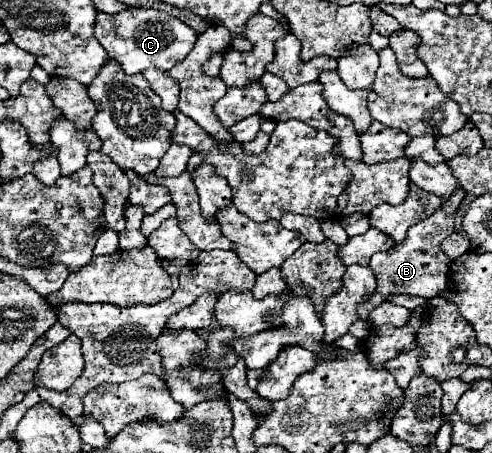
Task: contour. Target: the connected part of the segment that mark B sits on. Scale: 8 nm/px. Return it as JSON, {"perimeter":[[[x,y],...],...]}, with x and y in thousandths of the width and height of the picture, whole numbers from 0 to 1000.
{"perimeter":[[[925,426],[904,444],[904,453],[896,453],[880,475],[872,475],[868,483],[860,483],[856,492],[839,497],[827,510],[827,523],[819,528],[819,536],[807,536],[795,545],[795,554],[783,558],[762,558],[754,567],[754,594],[766,611],[766,642],[762,651],[754,651],[734,678],[730,678],[730,695],[738,709],[746,709],[750,691],[778,669],[791,651],[803,647],[831,647],[831,651],[852,651],[864,660],[888,656],[904,642],[909,634],[909,603],[913,603],[913,581],[917,572],[896,554],[896,532],[909,528],[921,510],[921,470],[929,466],[937,448],[937,435],[929,439]]]}

